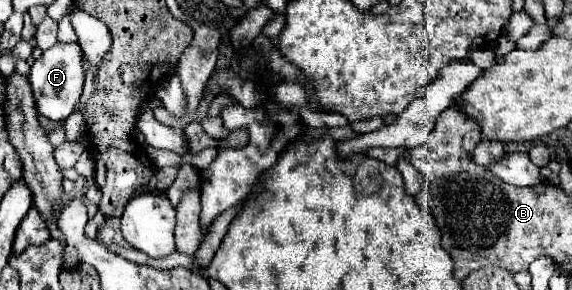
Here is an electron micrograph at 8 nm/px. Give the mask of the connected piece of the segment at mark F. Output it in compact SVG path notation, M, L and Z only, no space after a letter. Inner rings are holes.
M56 43L54 47L46 49L40 59L34 61L30 67L30 85L36 101L36 109L42 117L52 119L52 121L64 121L72 115L72 109L76 101L82 95L84 87L84 69L82 69L82 57L80 57L80 47L76 43L64 45Z

